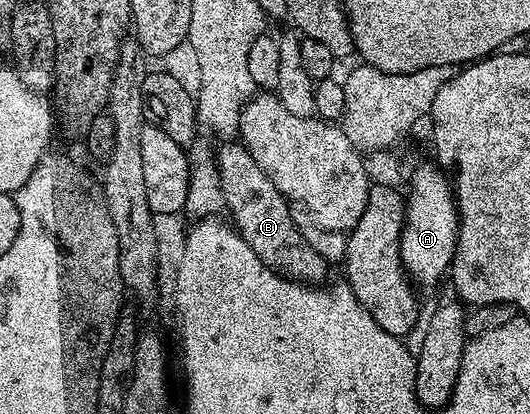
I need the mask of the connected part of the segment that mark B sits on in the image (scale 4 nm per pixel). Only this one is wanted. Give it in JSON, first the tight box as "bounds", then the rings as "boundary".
{"bounds":[216,139,328,283],"boundary":[[[230,139],[218,149],[216,164],[218,166],[218,186],[222,189],[225,208],[230,209],[229,220],[238,234],[256,251],[259,265],[268,267],[281,277],[303,283],[322,283],[326,277],[328,263],[312,247],[308,247],[308,239],[300,235],[300,227],[296,227],[296,219],[292,219],[292,205],[285,195],[276,191],[272,179],[260,171],[256,159],[237,140]]]}

